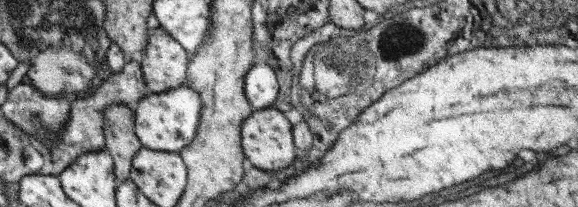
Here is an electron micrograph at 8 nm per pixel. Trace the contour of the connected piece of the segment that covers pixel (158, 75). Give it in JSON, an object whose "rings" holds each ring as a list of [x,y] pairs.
{"rings":[[[162,27],[149,29],[148,46],[142,53],[141,70],[150,92],[154,94],[166,92],[166,90],[178,88],[185,82],[190,56],[188,51],[166,29]]]}

